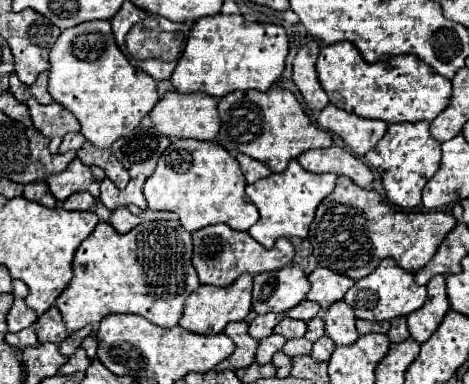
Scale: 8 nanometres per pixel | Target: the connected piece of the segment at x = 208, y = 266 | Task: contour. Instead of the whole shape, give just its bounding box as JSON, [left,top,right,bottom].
[191,224,295,286]

